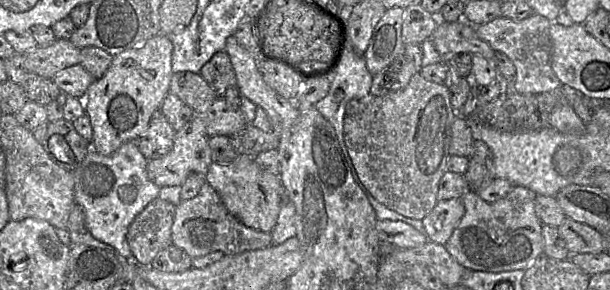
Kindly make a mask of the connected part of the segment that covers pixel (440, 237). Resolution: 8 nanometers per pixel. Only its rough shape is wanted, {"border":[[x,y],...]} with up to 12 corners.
{"border":[[460,198],[440,200],[422,220],[445,245],[465,213]]}

